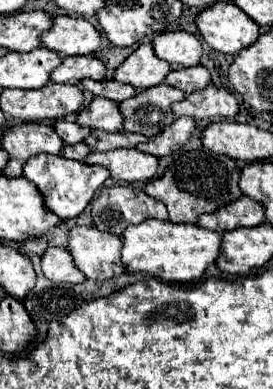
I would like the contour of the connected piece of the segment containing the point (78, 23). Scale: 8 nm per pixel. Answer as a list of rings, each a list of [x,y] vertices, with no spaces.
[[[55,16],[53,26],[39,40],[59,56],[93,54],[101,46],[101,34],[87,20],[71,16]]]

